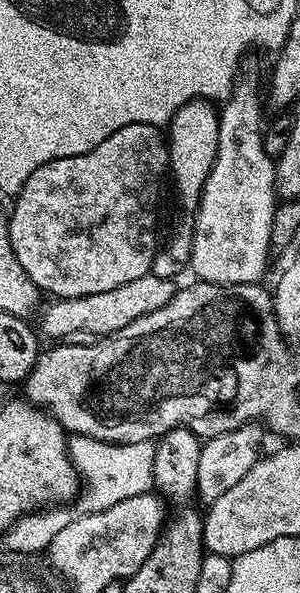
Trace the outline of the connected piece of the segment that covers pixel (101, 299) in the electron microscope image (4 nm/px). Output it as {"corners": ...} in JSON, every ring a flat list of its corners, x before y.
{"corners":[[151,273,144,277,136,277,136,281,128,281,128,285,116,285,116,289,108,289,108,293,92,293,71,299,55,298,47,307,45,304,41,308,36,327,45,338,47,335,50,341,62,341,72,333,81,331,92,333,96,337,115,335,117,331,124,329,124,325,132,325,136,317,144,317,168,305,175,290,175,280,156,277]]}

